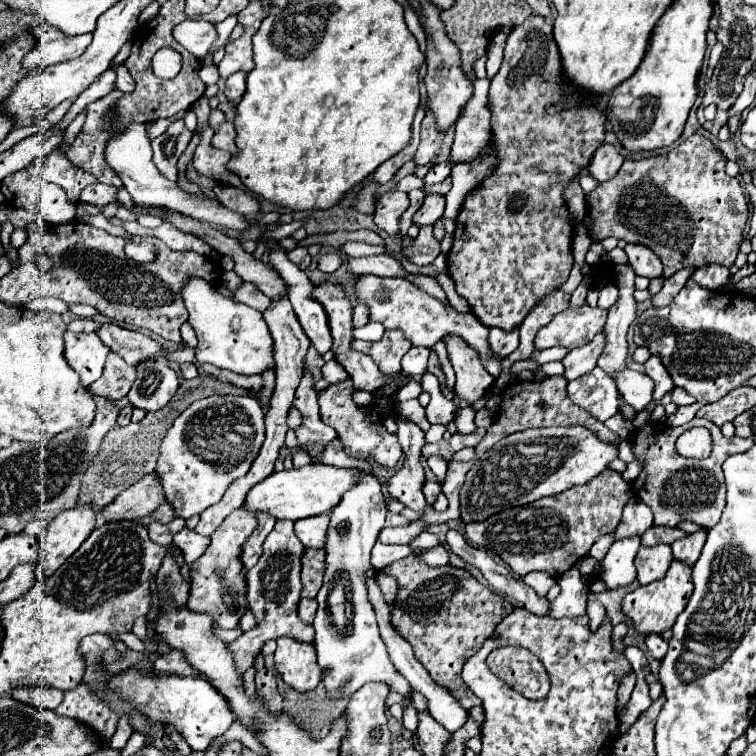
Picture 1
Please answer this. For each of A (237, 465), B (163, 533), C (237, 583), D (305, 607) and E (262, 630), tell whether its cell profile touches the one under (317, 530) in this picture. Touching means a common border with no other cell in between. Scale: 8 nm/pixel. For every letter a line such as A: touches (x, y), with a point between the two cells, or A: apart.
A: apart
B: apart
C: apart
D: apart
E: touches (297, 536)

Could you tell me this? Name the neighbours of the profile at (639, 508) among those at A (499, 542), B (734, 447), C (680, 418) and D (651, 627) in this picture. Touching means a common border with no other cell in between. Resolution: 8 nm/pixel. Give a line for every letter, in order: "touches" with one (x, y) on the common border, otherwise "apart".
A: touches (621, 514)
B: touches (647, 505)
C: apart
D: apart

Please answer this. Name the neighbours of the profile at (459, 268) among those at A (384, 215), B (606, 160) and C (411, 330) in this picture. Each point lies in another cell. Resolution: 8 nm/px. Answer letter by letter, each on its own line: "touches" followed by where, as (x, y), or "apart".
A: apart
B: touches (591, 156)
C: touches (479, 320)

